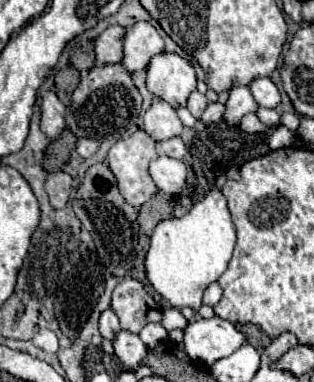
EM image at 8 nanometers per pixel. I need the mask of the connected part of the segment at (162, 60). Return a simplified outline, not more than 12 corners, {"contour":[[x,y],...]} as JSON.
{"contour":[[174,52],[148,64],[146,86],[172,108],[196,88],[194,66]]}

